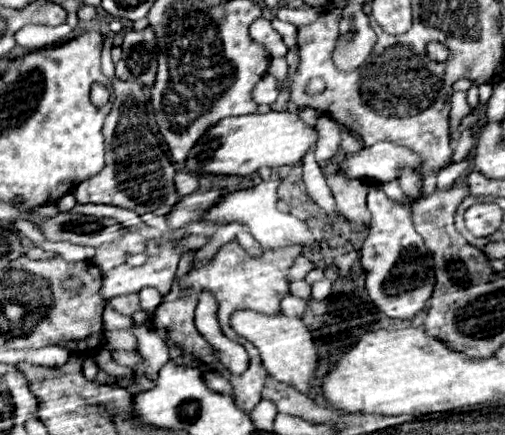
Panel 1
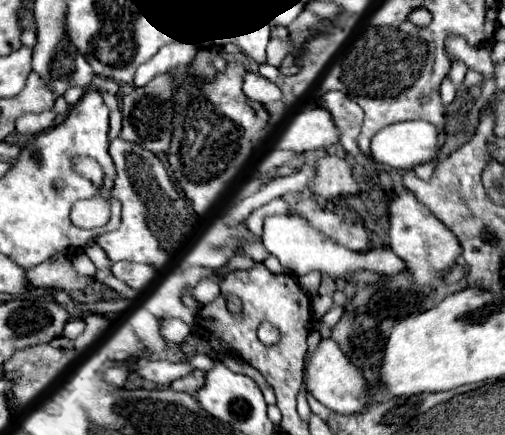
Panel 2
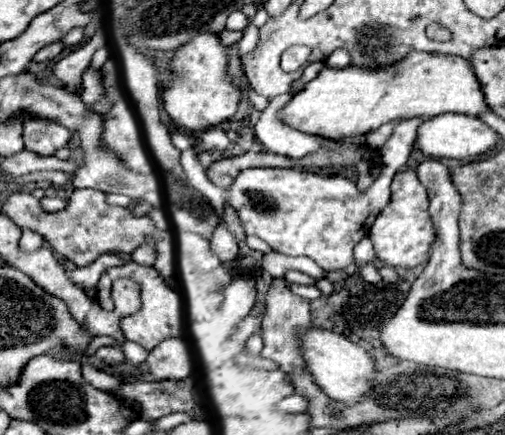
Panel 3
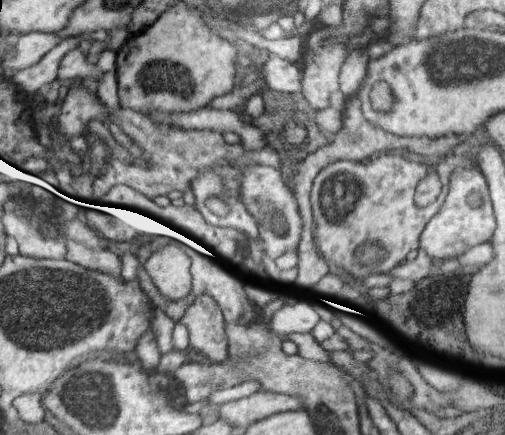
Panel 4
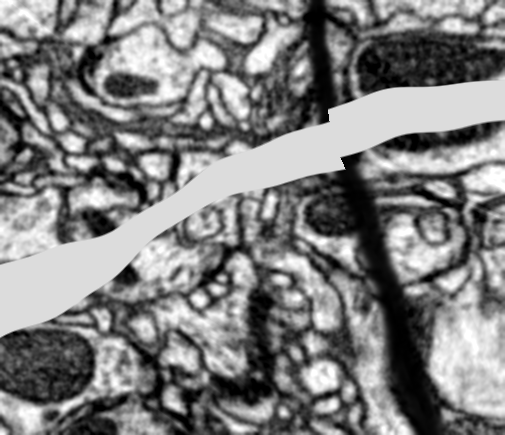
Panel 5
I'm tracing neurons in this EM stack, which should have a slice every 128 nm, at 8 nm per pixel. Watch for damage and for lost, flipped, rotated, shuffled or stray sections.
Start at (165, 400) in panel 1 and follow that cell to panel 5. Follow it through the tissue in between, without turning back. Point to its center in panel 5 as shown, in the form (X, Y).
(320, 378)

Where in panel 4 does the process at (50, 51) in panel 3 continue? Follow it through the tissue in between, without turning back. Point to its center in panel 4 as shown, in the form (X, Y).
(74, 65)

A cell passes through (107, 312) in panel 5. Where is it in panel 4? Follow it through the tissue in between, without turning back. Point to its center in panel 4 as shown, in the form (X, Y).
(130, 260)

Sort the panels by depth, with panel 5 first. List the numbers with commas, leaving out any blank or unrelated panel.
5, 4, 3, 2, 1

